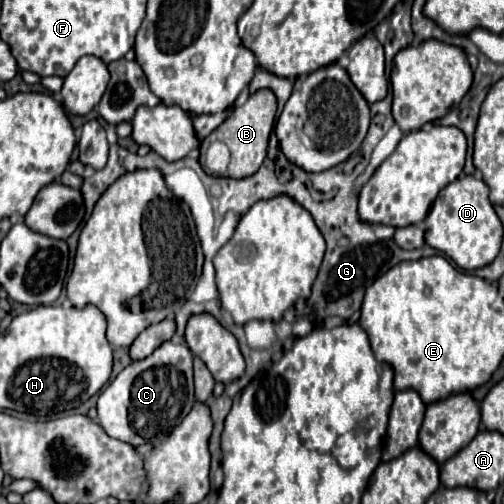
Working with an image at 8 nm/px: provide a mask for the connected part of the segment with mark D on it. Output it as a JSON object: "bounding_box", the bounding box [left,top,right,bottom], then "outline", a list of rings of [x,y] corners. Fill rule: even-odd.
{"bounding_box":[424,174,502,270],"outline":[[[460,174],[452,184],[440,190],[424,220],[426,244],[444,252],[462,270],[476,270],[488,266],[500,252],[502,224],[490,200],[488,186],[480,176]]]}

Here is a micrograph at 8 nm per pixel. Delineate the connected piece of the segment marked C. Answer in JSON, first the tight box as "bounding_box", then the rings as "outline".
{"bounding_box":[98,340,194,446],"outline":[[[172,340],[164,342],[160,348],[156,348],[148,358],[136,360],[130,366],[126,366],[100,394],[98,406],[100,406],[100,426],[110,438],[128,442],[132,446],[142,444],[160,444],[190,412],[194,404],[194,382],[192,382],[192,354],[184,344],[174,344]]]}

